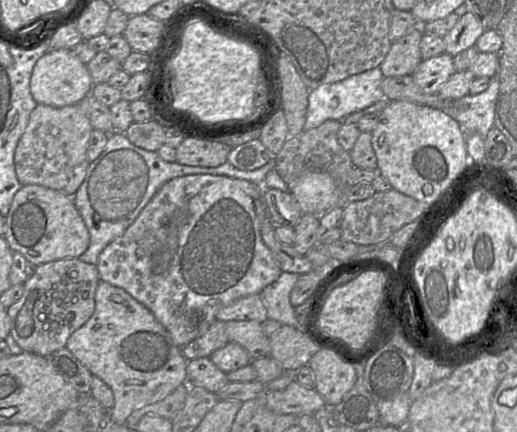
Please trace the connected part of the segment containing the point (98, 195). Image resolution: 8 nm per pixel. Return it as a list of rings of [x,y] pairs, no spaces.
[[[114,131],[109,134],[104,150],[89,163],[85,178],[73,196],[74,204],[90,236],[87,250],[78,258],[96,265],[102,250],[134,222],[164,183],[176,177],[204,174],[244,179],[264,188],[288,191],[288,185],[275,168],[275,158],[270,158],[265,165],[253,171],[239,170],[227,161],[217,167],[186,166],[177,162],[166,162],[156,151],[147,151],[133,145],[125,133]]]

